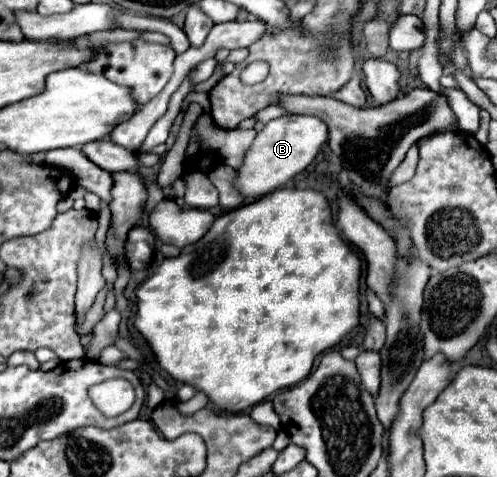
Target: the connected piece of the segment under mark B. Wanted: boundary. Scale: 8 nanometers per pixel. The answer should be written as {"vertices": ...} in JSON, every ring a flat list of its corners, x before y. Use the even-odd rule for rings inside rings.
{"vertices":[[289,114,271,120,269,124,263,126,261,132,257,132,253,144,249,146,249,152,245,152,243,164,237,168,237,176,233,182,237,192,245,198,255,198,255,196,265,196,275,188,283,186,313,162,327,136,329,134,325,122,315,116]]}

